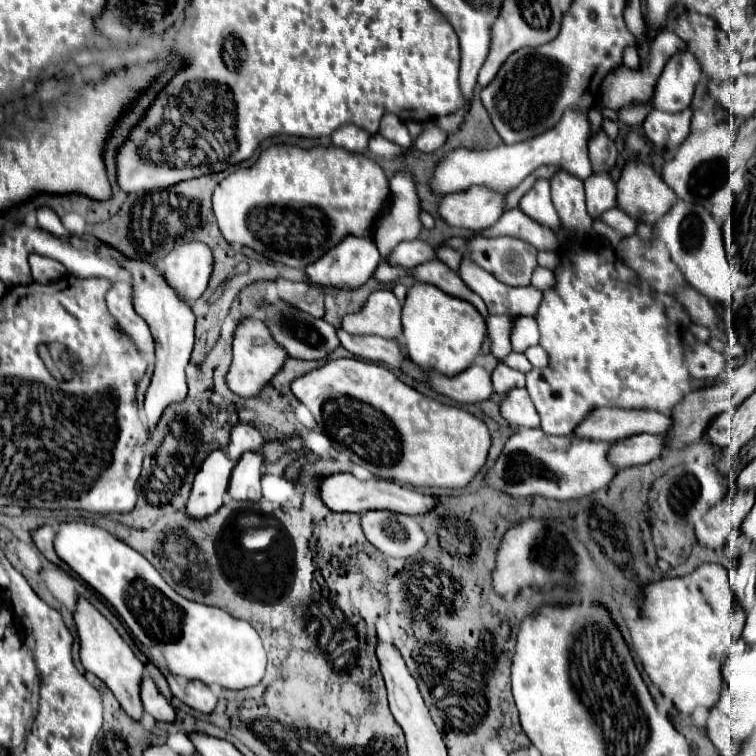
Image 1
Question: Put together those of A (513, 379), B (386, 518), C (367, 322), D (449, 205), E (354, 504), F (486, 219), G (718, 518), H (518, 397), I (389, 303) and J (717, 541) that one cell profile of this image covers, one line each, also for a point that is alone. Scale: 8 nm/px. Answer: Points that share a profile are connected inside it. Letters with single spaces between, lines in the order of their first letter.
A
B
C I
D F
E
G J
H

